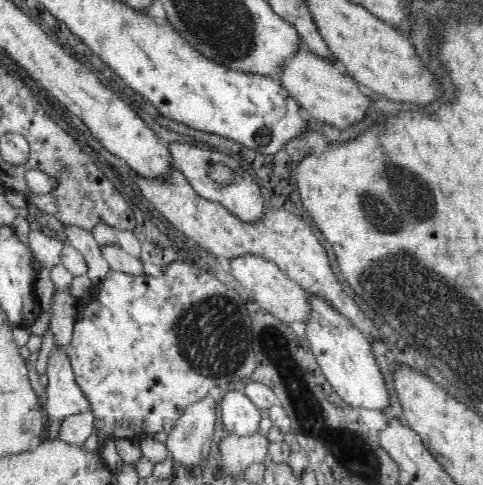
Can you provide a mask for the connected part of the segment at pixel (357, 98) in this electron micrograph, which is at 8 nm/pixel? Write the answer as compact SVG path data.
M303 47L292 60L283 66L278 76L279 83L296 99L301 108L308 110L312 119L319 124L328 123L344 130L358 121L364 120L374 102L370 93L363 89L339 65L318 57Z

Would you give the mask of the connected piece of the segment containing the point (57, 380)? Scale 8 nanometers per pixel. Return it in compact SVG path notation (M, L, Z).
M59 346L53 349L54 354L48 357L48 387L45 390L51 435L46 437L44 443L58 439L60 421L65 416L92 412L92 409L88 408L88 399L80 392L80 386L77 386L68 350L63 350Z

